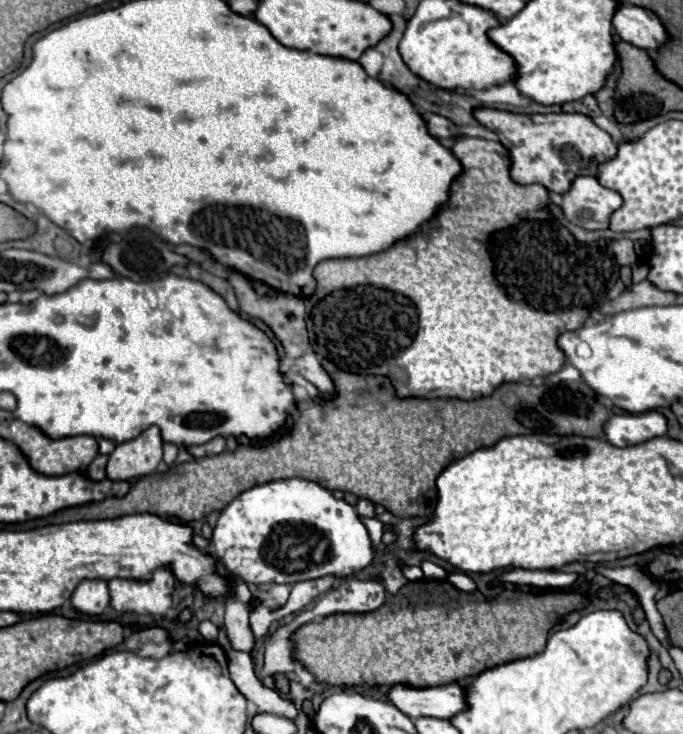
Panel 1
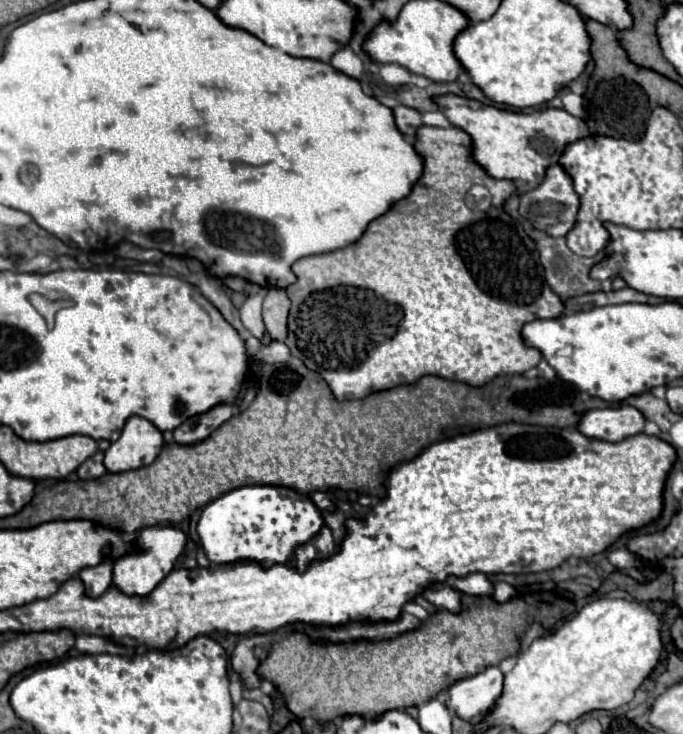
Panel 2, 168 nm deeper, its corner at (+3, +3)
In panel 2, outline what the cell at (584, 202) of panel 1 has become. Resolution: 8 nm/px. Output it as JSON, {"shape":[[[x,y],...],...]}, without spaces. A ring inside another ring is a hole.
{"shape":[[[551,164],[551,168],[547,168],[547,180],[543,180],[535,190],[527,192],[521,198],[519,212],[525,218],[533,220],[533,224],[537,228],[545,230],[547,234],[551,234],[551,236],[565,236],[569,230],[575,228],[581,204],[583,204],[581,196],[575,192],[571,176],[567,176],[567,172],[559,164]]]}

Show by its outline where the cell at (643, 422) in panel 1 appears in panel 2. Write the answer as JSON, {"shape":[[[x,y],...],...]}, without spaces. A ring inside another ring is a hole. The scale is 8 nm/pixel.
{"shape":[[[619,406],[619,408],[603,408],[589,410],[581,416],[579,430],[597,440],[605,442],[621,442],[629,436],[641,434],[645,428],[645,416],[635,406]]]}

